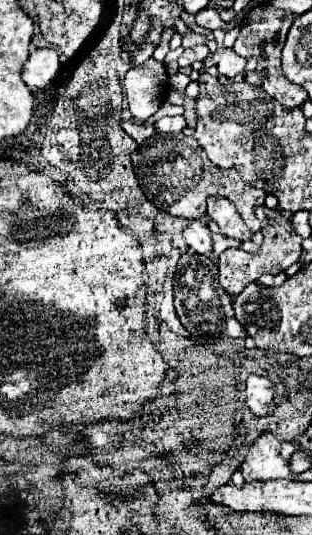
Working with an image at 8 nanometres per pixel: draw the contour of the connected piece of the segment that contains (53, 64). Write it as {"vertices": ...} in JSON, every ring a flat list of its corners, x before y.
{"vertices":[[35,48,31,50,29,60,23,66,23,82,29,86,33,82,33,90,39,90,45,86,45,82,51,82,59,72,59,54,55,48]]}

